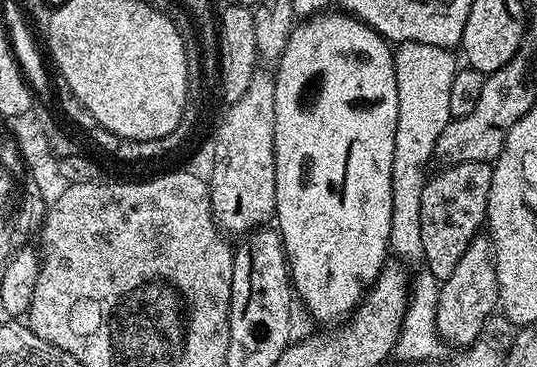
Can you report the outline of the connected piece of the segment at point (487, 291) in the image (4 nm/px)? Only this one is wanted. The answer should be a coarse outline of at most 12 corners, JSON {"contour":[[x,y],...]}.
{"contour":[[468,243],[441,282],[436,327],[469,347],[499,308],[494,244]]}

